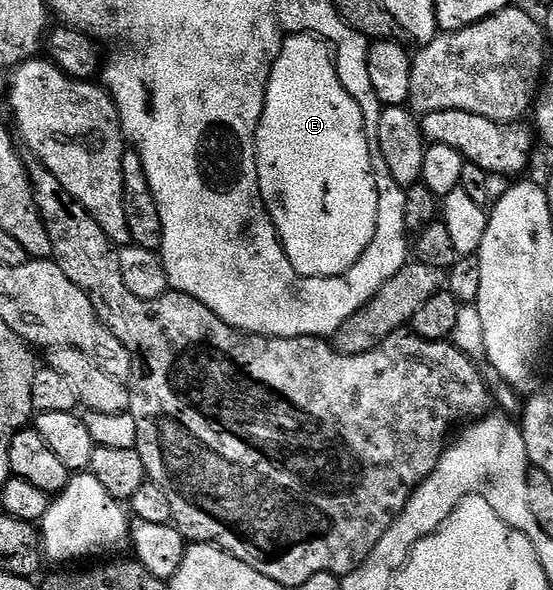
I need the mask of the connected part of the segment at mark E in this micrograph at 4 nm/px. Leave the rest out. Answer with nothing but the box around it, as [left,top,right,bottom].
[256,32,380,276]

